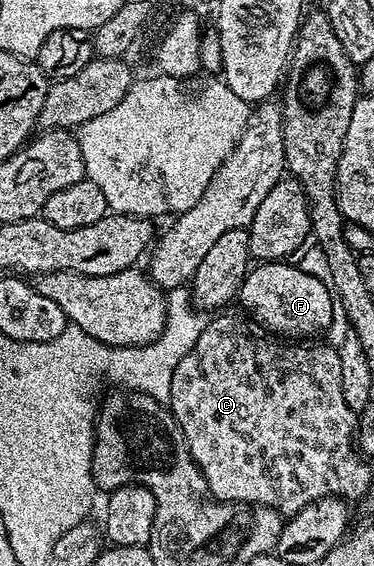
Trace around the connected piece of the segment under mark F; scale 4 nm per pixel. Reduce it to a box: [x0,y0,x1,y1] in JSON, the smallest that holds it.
[237,261,337,339]

